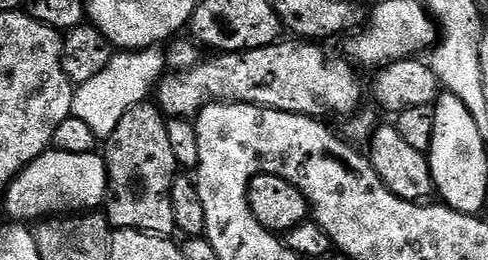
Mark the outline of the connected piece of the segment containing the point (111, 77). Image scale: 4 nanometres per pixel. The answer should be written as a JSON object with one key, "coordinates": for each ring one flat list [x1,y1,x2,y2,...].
{"coordinates":[[163,47,117,51,101,72,73,91,72,115,82,118,82,122,94,130,96,137,112,136,114,130,118,130,118,122,126,118,128,111,145,103,155,93,167,68,167,54]]}

